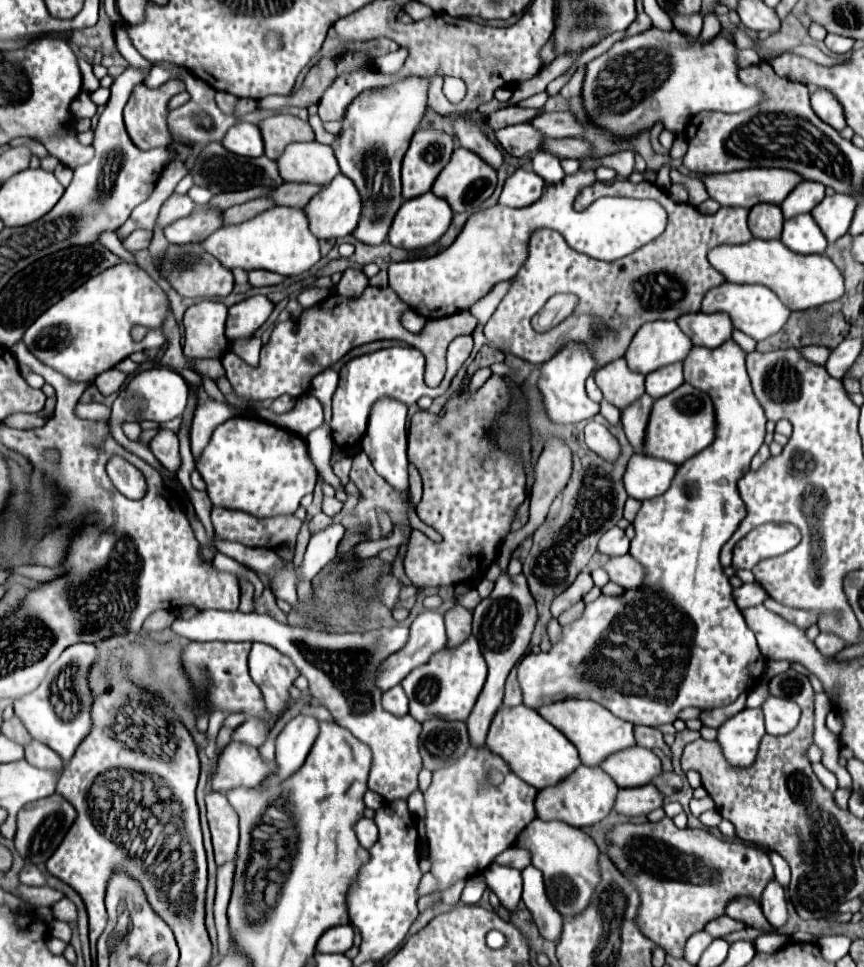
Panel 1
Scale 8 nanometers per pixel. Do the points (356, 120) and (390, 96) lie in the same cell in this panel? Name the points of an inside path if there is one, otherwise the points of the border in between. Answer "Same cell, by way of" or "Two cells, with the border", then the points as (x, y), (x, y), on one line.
Same cell, by way of (374, 115)

